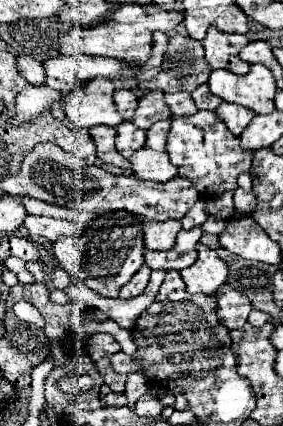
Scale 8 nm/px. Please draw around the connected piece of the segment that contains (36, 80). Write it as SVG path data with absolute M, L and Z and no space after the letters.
M20 54L16 56L16 68L18 72L34 86L40 86L44 84L44 72L42 72L42 62L26 56L26 54Z

